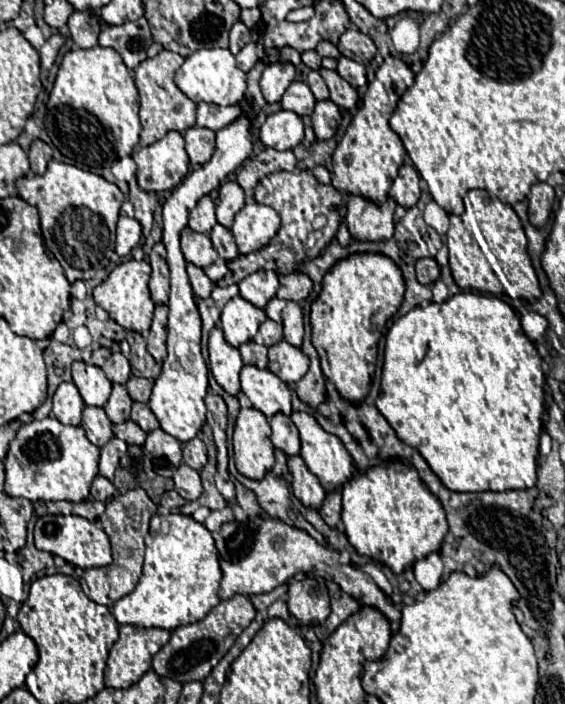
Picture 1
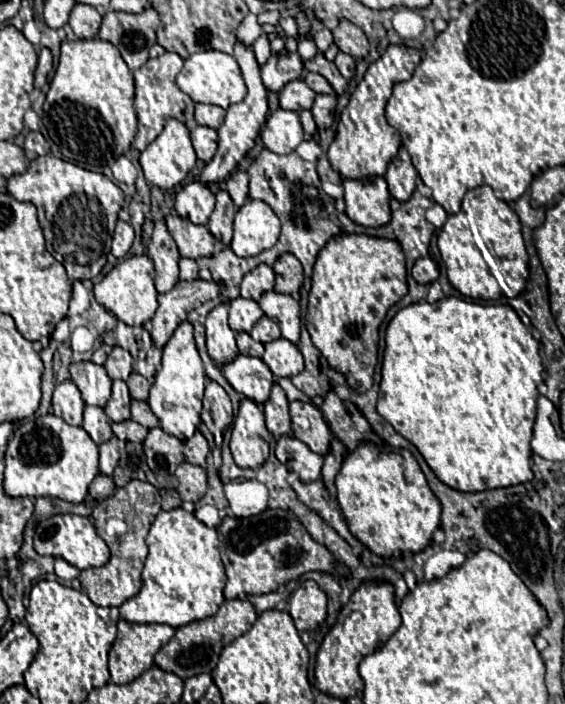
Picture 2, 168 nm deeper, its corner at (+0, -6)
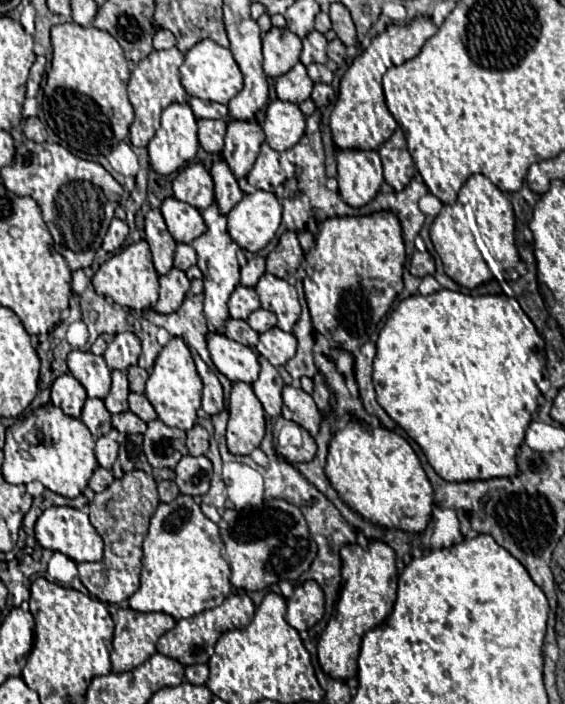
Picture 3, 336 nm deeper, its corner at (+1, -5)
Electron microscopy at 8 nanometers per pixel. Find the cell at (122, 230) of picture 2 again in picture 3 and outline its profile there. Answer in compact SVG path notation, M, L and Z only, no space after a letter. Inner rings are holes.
M113 218L109 230L107 230L105 238L103 238L103 250L109 252L109 254L119 252L123 242L125 242L125 238L127 238L127 234L129 234L129 226L123 220Z

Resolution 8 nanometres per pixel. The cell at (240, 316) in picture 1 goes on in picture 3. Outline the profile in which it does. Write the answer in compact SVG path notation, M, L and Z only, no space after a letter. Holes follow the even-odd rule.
M237 286L235 292L229 298L229 314L235 320L247 320L251 312L259 310L259 296L253 288L245 288L245 286Z

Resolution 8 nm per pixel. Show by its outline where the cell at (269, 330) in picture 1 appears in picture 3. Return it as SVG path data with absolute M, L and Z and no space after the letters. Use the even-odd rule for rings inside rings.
M259 308L259 310L255 310L255 312L247 318L247 324L249 324L255 332L263 334L263 332L267 332L267 330L271 330L271 328L277 326L277 318L275 318L273 312Z

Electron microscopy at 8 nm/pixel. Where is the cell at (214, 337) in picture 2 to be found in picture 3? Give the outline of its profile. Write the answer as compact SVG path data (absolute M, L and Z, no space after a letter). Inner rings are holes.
M211 204L207 210L203 210L203 220L207 224L207 232L193 240L193 248L197 252L197 266L203 272L203 282L205 282L205 320L207 328L211 334L225 334L225 324L229 320L229 310L227 302L235 286L239 286L239 260L237 260L237 250L239 246L231 240L227 232L227 218L217 212L217 206Z

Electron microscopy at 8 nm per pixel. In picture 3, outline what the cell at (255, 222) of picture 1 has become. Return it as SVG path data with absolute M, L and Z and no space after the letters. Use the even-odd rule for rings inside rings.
M257 190L255 194L245 194L243 200L227 214L227 230L229 236L247 252L259 252L265 248L273 238L281 224L281 204L277 202L275 194Z

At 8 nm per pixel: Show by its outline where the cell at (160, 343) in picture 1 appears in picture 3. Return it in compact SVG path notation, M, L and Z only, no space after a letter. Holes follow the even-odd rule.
M173 268L167 276L159 278L159 302L153 306L155 312L159 314L173 314L181 308L183 300L189 294L191 280L185 276L185 272Z

